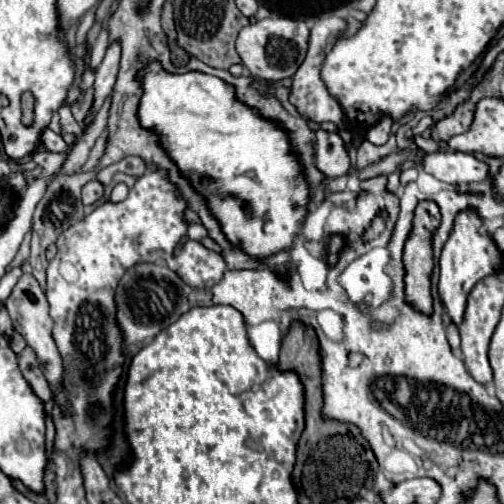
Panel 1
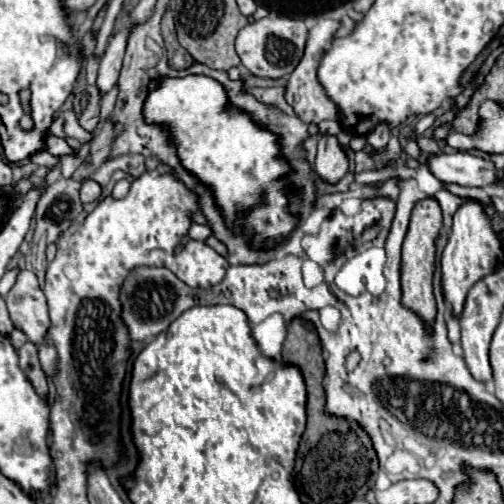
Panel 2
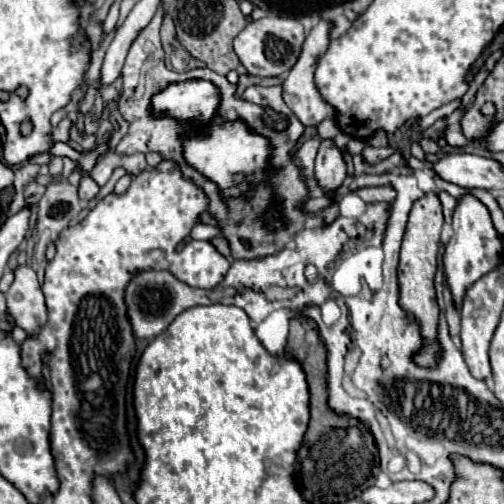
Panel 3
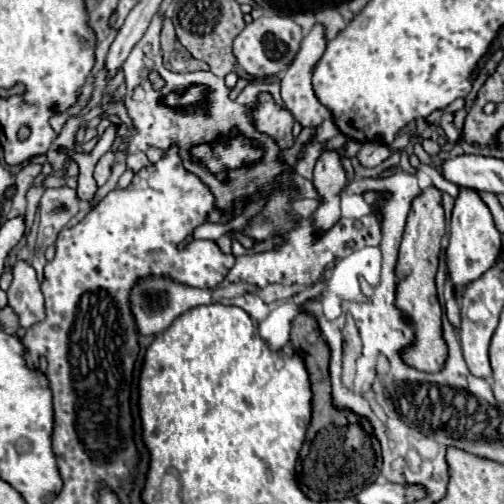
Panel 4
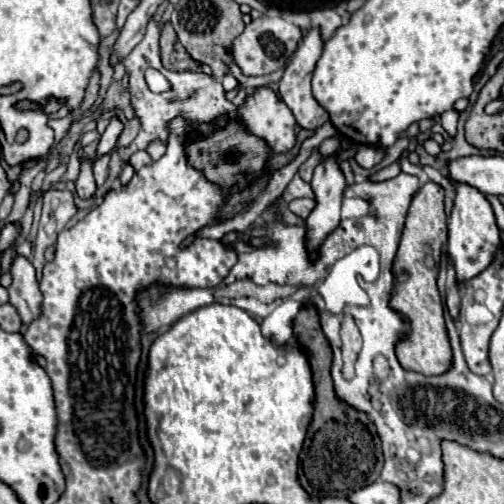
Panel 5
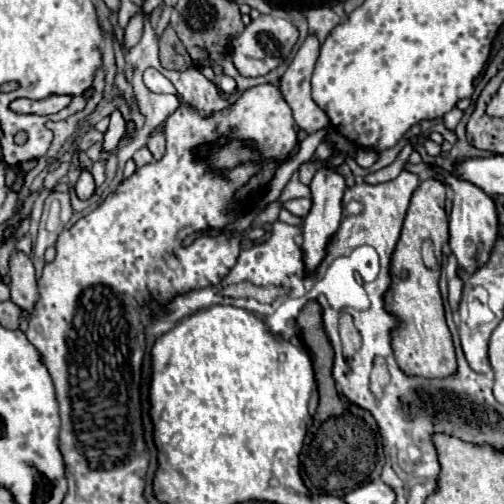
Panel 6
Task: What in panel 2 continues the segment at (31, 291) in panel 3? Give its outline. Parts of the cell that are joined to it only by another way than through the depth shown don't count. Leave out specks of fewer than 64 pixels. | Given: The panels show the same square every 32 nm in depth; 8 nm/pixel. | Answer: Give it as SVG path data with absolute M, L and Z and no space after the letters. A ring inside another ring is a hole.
M20 270L20 276L14 284L14 288L8 292L6 296L6 306L8 306L8 312L10 312L10 318L14 322L14 328L22 330L28 338L28 342L32 342L36 348L38 348L38 356L40 356L40 364L42 364L42 370L46 372L48 378L56 376L56 348L54 344L50 344L46 340L46 332L50 328L50 318L48 318L48 304L46 304L46 298L44 298L44 292L42 288L38 286L38 280L36 276L30 272L30 270Z

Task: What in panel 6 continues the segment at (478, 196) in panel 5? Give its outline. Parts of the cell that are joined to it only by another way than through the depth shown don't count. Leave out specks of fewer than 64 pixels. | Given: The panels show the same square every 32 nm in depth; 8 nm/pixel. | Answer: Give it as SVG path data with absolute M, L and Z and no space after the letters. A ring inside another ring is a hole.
M407 162L404 165L405 170L417 175L429 168L433 168L446 178L450 190L454 192L452 212L450 212L450 250L458 260L458 274L472 276L472 272L476 272L476 268L482 268L488 262L488 256L492 254L492 244L496 244L496 240L498 240L498 218L496 218L494 200L492 200L492 196L484 194L478 186L474 186L466 180L460 180L435 165L423 162L417 165Z

